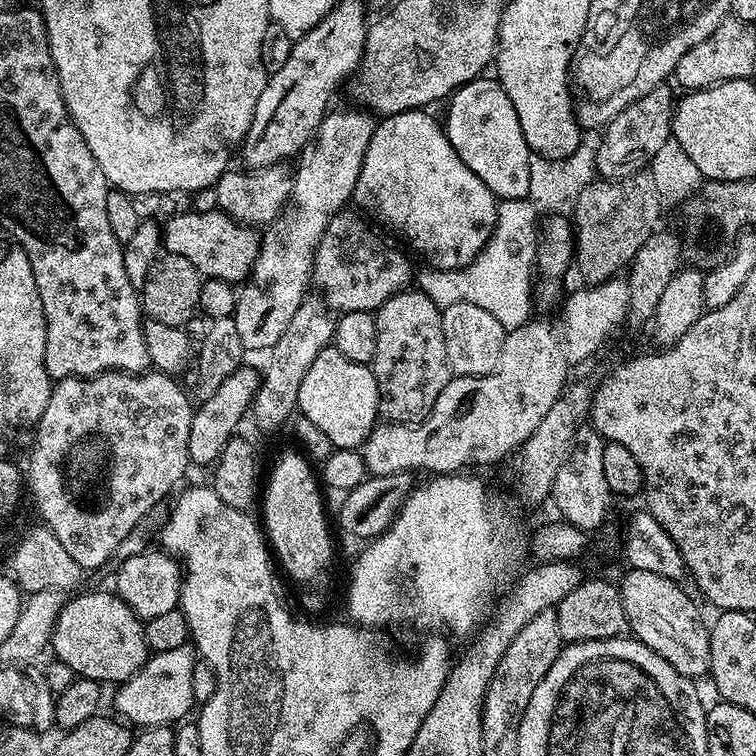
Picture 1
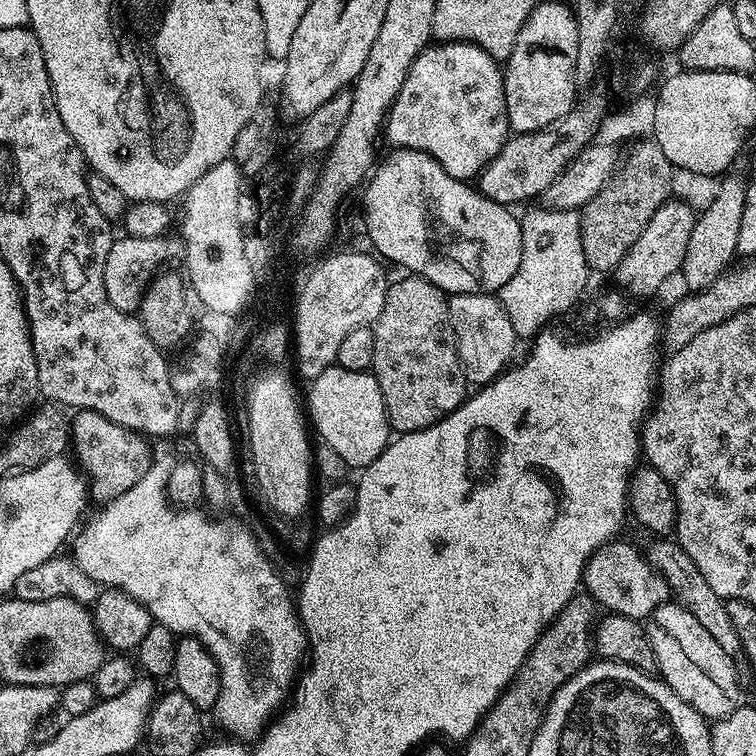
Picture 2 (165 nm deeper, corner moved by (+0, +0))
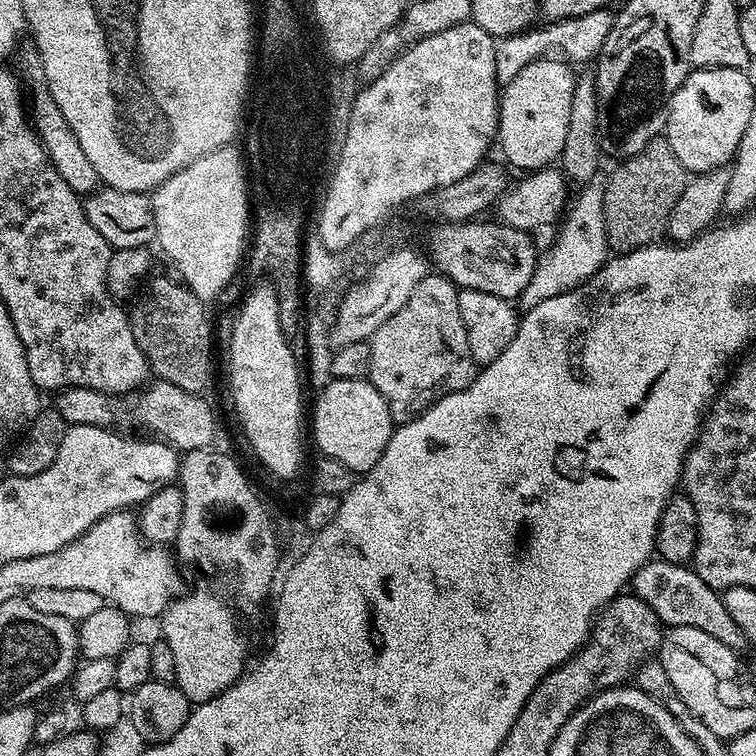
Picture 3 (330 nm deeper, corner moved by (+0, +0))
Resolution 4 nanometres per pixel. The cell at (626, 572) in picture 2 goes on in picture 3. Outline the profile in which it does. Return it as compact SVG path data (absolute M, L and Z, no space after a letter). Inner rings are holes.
M653 558L647 564L643 564L637 572L632 573L630 588L639 600L646 602L646 606L654 610L661 625L668 628L678 626L701 628L706 630L706 634L710 634L710 638L718 638L722 646L735 652L741 650L740 648L749 647L742 630L738 630L738 622L734 622L734 618L730 618L730 614L726 611L723 595L717 589L706 586L706 582L698 578L695 567Z

